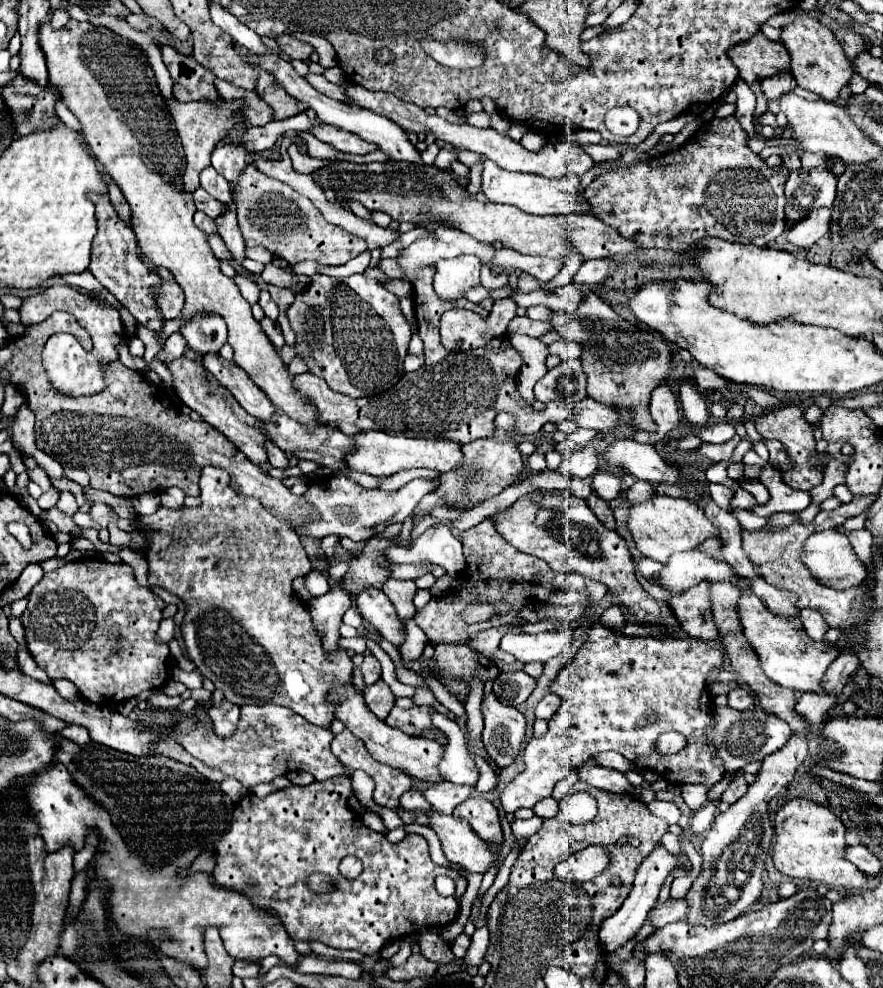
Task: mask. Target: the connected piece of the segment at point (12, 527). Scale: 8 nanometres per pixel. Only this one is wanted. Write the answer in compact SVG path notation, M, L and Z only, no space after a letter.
M9 523L9 533L19 543L23 543L23 547L31 547L31 535L29 535L29 529L25 523Z

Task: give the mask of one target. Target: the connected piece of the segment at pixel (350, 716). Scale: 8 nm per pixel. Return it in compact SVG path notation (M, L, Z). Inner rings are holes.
M353 685L345 687L345 689L335 689L329 695L329 699L337 701L337 709L335 709L337 719L343 721L347 725L347 729L367 745L369 753L377 761L389 763L391 767L397 767L397 769L403 769L417 781L425 781L425 783L443 781L441 773L437 771L437 763L441 761L441 755L445 753L445 747L441 747L441 743L433 743L433 739L425 739L425 737L409 737L403 731L389 727L385 721L377 719L369 711L369 707L363 701L363 695L359 695Z

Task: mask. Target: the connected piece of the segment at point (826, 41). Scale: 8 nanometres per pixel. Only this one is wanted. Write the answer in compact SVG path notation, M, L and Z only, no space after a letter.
M807 17L807 19L801 19L801 21L795 21L795 23L787 25L783 29L781 41L789 49L789 53L791 53L793 75L797 79L797 85L817 93L825 101L837 101L841 89L853 77L853 65L847 59L843 47L835 39L835 35L825 25L821 25L817 19Z

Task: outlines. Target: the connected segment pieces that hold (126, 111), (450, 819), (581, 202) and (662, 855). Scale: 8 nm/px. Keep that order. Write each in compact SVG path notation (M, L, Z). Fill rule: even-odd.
M71 19L61 31L53 31L51 25L45 23L39 29L39 39L41 39L41 49L47 57L49 85L59 89L61 101L81 121L85 143L89 145L95 159L103 165L105 173L111 175L115 183L121 187L127 203L131 205L133 211L131 223L143 255L157 267L167 267L175 275L175 281L185 291L183 319L167 321L163 333L167 337L177 333L189 321L189 317L193 319L195 315L201 313L223 317L229 329L227 343L235 351L235 363L269 397L269 401L275 407L281 407L285 415L293 415L293 419L301 419L301 423L319 423L317 415L313 415L313 407L309 407L309 403L305 403L305 399L297 395L297 389L293 387L293 373L289 373L287 365L279 359L279 351L267 339L259 321L253 319L251 305L241 297L235 281L221 273L219 261L207 243L207 235L193 223L195 203L191 195L183 193L183 183L181 183L185 171L185 151L177 135L177 129L173 127L173 117L169 115L169 107L159 93L153 69L147 63L145 51L133 41L109 31L107 27L95 27L89 21L75 21L75 19Z
M439 811L429 813L429 827L435 829L439 841L443 845L445 857L467 869L469 873L487 873L497 855L493 847L479 839L479 835L465 823L463 819L455 819L453 815L443 815Z
M489 159L485 161L483 169L483 193L487 195L489 201L517 205L519 209L531 215L577 215L591 211L587 199L583 199L579 191L577 175L565 175L561 179L545 179L533 173L511 173L501 169L497 163Z
M661 845L639 865L637 877L635 877L635 883L633 883L633 889L631 889L629 897L625 899L625 903L621 905L621 909L613 917L605 919L605 923L603 923L603 947L605 947L607 953L615 951L619 945L623 945L625 941L633 939L639 933L639 929L641 929L641 925L643 925L649 909L655 905L655 901L659 897L659 889L665 883L665 877L673 869L679 869L679 867L681 867L681 861L677 857L669 855L665 851L665 847L661 847Z

